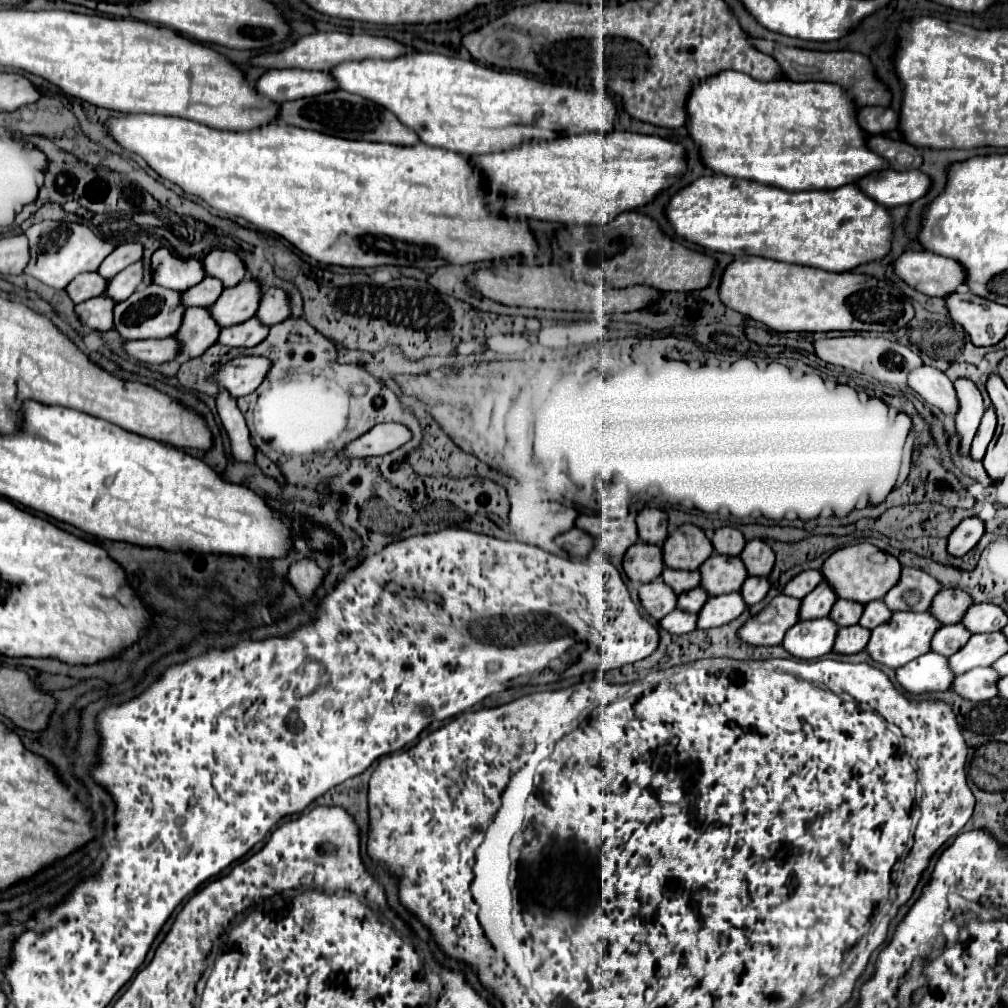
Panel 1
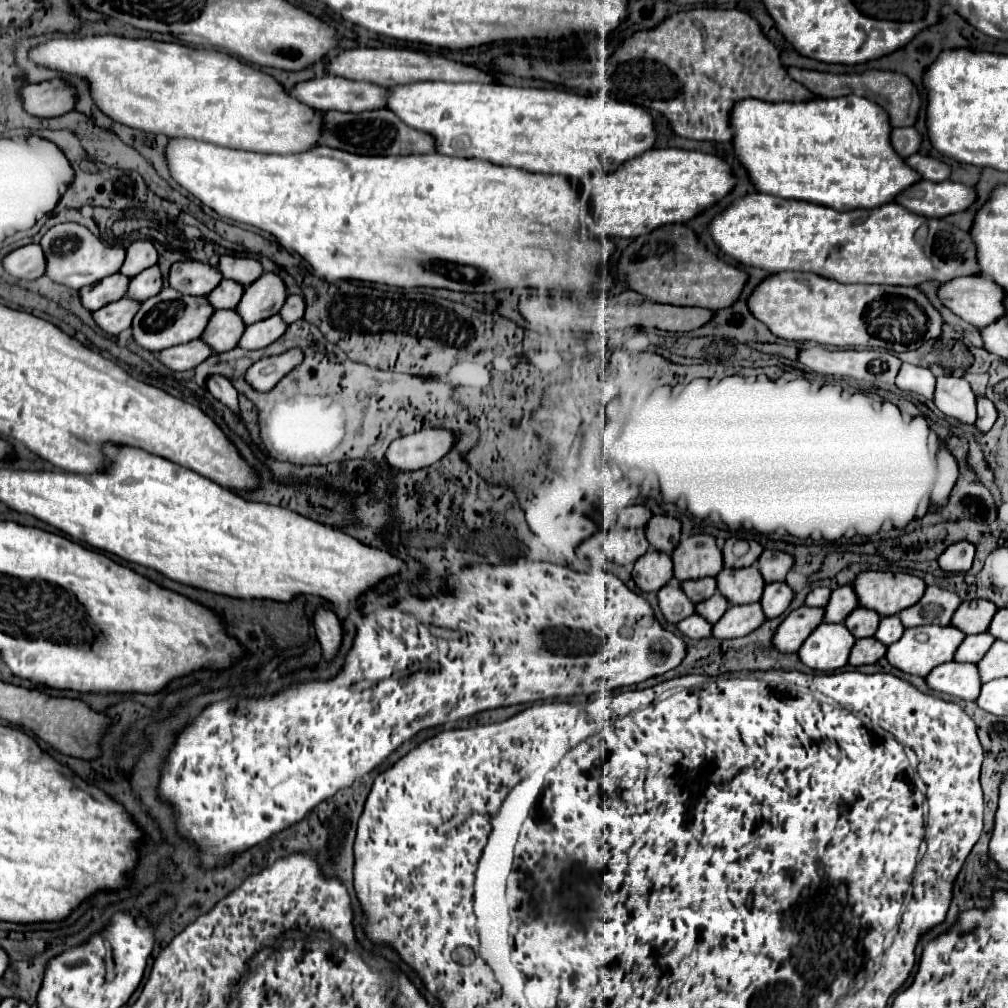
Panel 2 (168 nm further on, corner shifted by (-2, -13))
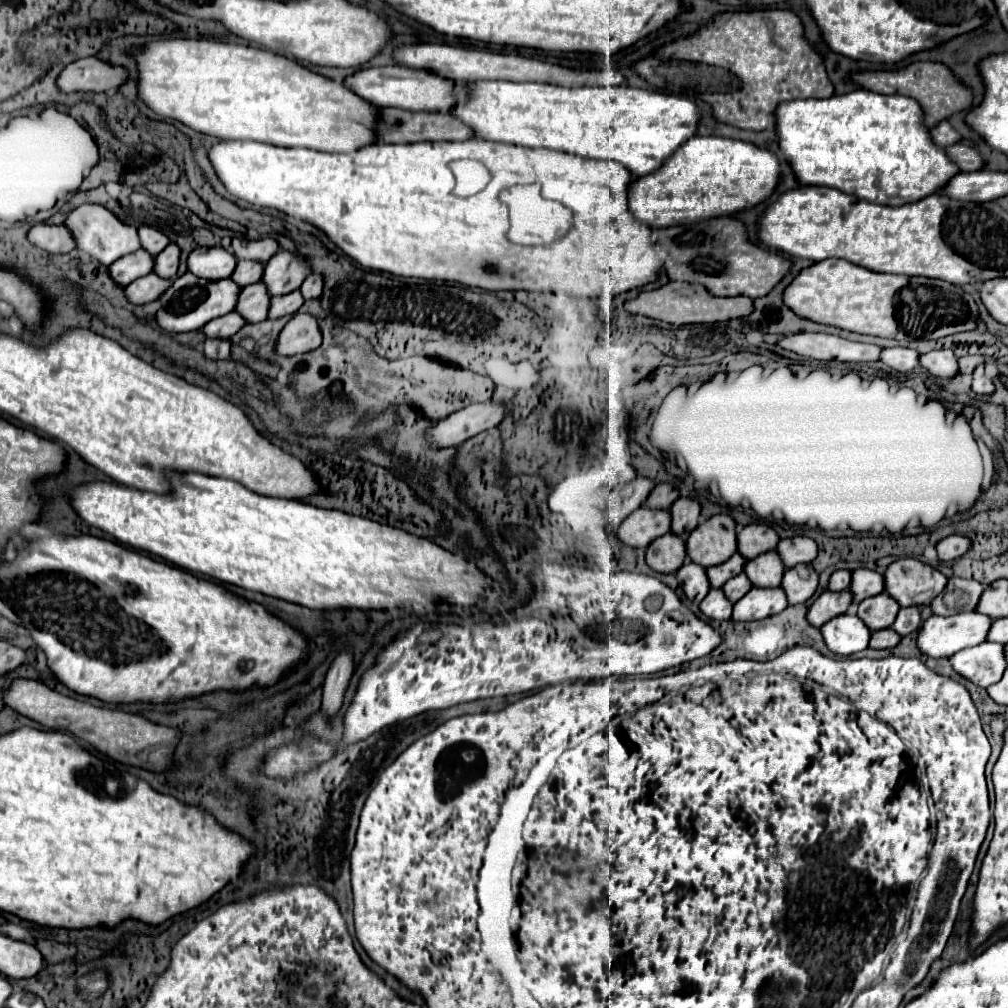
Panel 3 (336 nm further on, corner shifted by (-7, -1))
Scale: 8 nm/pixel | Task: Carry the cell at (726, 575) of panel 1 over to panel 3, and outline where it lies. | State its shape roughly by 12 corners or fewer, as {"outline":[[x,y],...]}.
{"outline":[[775,550],[747,560],[743,574],[757,588],[779,586],[785,566]]}

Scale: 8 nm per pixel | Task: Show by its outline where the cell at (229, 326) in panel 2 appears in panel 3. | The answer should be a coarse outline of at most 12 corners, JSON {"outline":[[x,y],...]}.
{"outline":[[261,282],[239,292],[235,312],[247,324],[263,322],[269,296]]}

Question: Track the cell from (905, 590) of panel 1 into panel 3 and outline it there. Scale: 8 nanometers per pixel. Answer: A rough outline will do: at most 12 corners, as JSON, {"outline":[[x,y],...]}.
{"outline":[[949,578],[929,608],[941,616],[975,610],[983,586]]}

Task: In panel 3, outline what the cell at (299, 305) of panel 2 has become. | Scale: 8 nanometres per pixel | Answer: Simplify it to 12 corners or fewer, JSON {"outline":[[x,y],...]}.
{"outline":[[309,274],[301,284],[305,300],[319,298],[323,290],[323,278]]}

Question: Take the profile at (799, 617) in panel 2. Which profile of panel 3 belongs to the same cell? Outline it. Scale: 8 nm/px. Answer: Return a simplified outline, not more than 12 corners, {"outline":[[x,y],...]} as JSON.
{"outline":[[825,590],[807,610],[807,622],[815,628],[845,614],[851,592]]}

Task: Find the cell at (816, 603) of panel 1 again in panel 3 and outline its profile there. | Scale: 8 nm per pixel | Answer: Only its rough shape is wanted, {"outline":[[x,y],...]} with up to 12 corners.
{"outline":[[855,570],[851,594],[855,602],[883,592],[883,574]]}

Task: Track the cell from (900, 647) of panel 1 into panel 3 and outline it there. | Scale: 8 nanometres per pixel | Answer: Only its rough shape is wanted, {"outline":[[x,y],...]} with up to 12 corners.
{"outline":[[931,616],[917,632],[929,658],[985,642],[991,618]]}

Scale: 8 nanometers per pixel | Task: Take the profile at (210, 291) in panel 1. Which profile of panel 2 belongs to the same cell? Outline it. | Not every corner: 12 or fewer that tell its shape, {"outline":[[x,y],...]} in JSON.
{"outline":[[222,280],[208,298],[220,308],[236,308],[244,286]]}

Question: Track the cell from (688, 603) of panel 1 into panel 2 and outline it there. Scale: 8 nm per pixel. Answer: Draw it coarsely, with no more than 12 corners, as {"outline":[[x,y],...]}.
{"outline":[[720,592],[696,604],[696,612],[716,624],[730,604]]}

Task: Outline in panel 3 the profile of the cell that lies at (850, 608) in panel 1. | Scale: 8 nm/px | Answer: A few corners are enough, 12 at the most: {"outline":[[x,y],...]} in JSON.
{"outline":[[889,594],[859,602],[857,616],[875,632],[889,628],[899,604]]}

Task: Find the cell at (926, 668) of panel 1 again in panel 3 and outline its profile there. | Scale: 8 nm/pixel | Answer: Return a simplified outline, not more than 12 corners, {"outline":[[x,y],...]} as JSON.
{"outline":[[983,642],[953,654],[955,672],[981,688],[1007,668],[1003,644]]}

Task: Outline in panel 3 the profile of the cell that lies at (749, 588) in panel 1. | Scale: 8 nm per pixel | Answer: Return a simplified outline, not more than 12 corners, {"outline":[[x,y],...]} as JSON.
{"outline":[[809,564],[785,570],[789,606],[809,600],[819,574]]}

